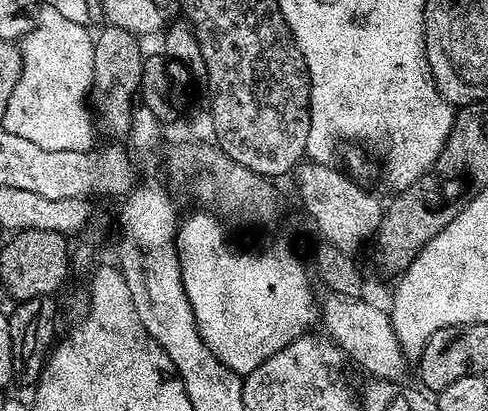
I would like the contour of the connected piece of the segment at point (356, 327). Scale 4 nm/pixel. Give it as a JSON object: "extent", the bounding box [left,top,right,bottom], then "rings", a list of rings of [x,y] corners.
{"extent":[322,293,406,382],"rings":[[[333,293],[325,298],[325,301],[324,298],[322,301],[322,325],[324,321],[325,327],[328,328],[326,330],[327,336],[335,341],[351,360],[353,357],[369,373],[369,378],[399,382],[403,378],[400,376],[404,373],[406,354],[404,348],[398,343],[398,335],[392,326],[389,310],[387,308],[379,309],[378,306],[371,305],[370,302],[364,301],[365,299],[360,297],[343,297]]]}

